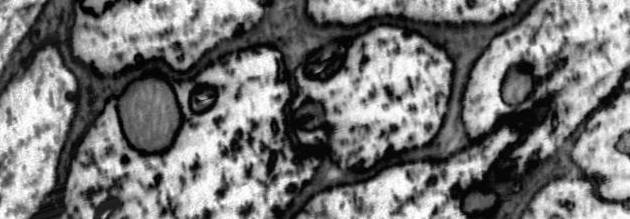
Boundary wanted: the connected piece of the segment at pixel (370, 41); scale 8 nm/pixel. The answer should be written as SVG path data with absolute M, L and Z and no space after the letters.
M376 25L352 41L344 63L338 67L338 71L330 73L330 77L310 77L310 73L298 77L298 93L308 95L310 99L318 99L326 109L326 127L310 131L306 139L302 139L302 133L298 133L298 139L304 145L328 145L332 159L342 169L370 169L388 153L424 147L442 127L452 93L452 73L454 61L444 47L432 43L420 33L404 31L402 27Z

